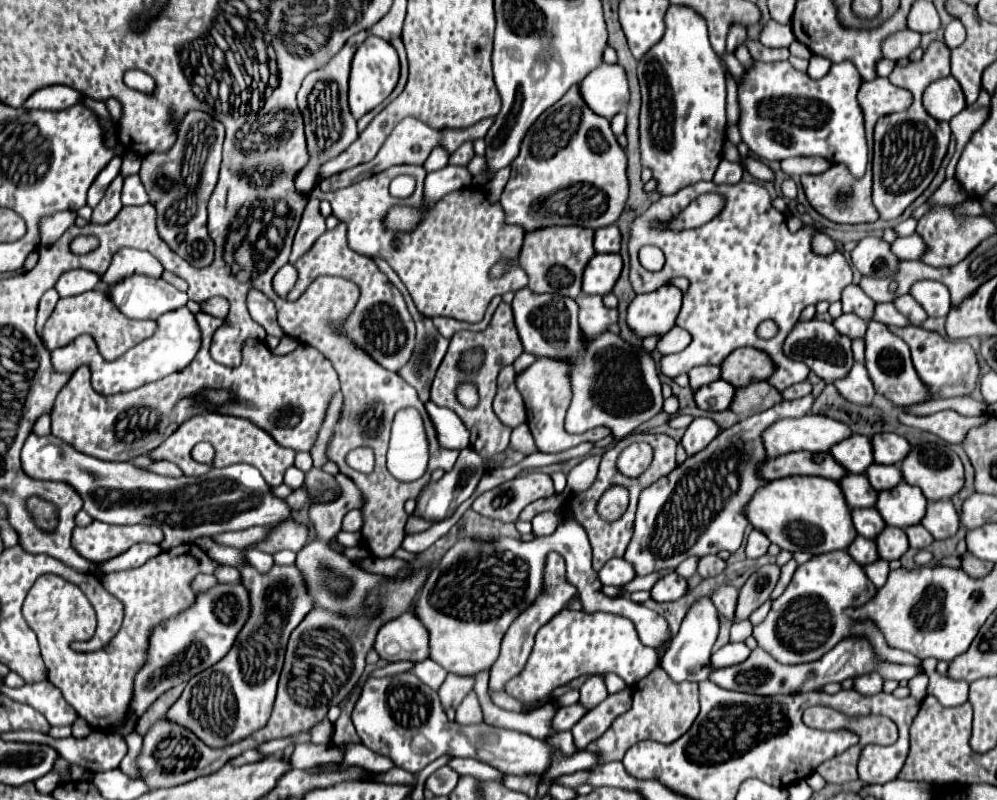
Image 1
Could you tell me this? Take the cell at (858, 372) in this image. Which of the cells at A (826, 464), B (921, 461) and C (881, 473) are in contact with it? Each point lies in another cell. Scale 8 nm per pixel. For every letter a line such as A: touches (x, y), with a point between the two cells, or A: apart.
A: apart
B: apart
C: apart

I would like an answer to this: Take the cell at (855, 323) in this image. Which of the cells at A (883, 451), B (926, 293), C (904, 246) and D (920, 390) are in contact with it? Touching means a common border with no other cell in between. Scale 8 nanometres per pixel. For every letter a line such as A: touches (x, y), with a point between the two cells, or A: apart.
A: apart
B: apart
C: apart
D: touches (865, 330)

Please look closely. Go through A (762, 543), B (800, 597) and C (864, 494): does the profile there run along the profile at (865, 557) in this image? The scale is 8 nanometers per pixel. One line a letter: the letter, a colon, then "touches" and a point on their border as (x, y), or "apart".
A: apart
B: touches (854, 559)
C: apart

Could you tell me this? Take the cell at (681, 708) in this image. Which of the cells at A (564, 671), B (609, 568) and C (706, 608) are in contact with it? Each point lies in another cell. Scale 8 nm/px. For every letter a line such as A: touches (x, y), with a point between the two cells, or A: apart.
A: touches (649, 672)
B: apart
C: touches (669, 676)

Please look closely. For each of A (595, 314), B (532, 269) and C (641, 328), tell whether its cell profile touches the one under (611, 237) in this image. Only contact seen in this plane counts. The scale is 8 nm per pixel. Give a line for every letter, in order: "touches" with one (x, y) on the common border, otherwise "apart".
A: apart
B: touches (593, 242)
C: apart

